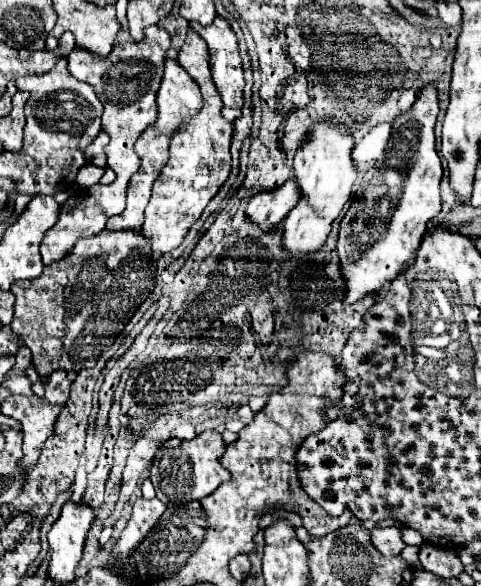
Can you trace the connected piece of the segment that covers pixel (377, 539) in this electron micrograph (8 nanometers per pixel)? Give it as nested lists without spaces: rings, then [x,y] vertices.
[[[377,527],[377,529],[373,529],[371,541],[373,541],[375,549],[385,557],[399,555],[401,549],[405,547],[405,543],[401,539],[401,529],[397,529],[397,527],[387,527],[387,529]]]

